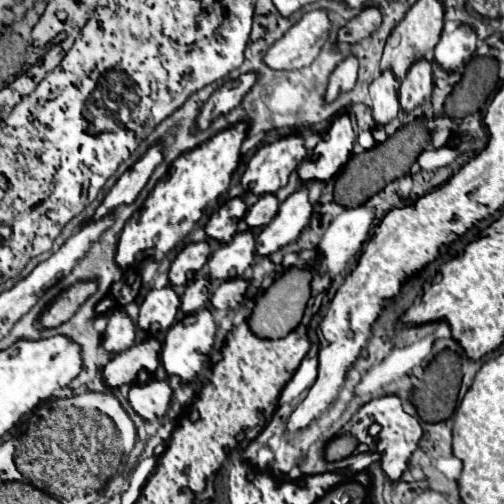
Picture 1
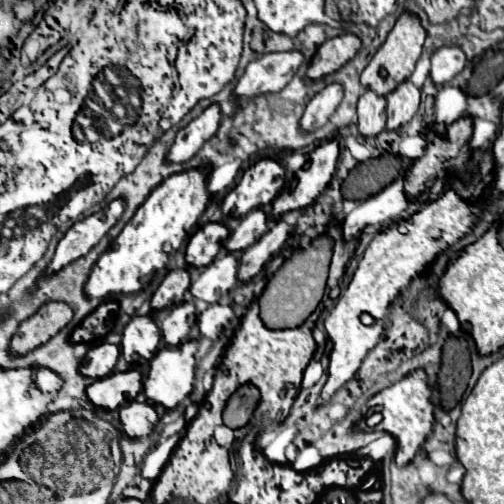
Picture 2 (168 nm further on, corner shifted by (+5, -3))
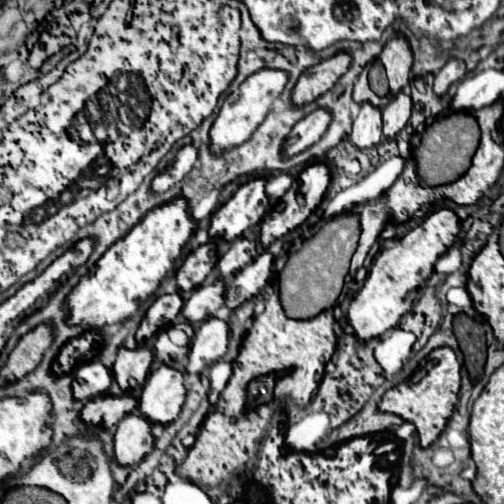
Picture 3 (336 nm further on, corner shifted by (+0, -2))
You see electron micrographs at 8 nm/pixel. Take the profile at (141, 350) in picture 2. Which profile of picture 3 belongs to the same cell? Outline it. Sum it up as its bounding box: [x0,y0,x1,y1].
[113,346,153,390]

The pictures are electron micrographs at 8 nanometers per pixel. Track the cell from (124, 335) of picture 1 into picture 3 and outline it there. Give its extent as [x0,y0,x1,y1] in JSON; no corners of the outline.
[73,360,113,400]

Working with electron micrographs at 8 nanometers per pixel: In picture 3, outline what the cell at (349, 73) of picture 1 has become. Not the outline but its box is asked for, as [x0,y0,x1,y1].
[285,108,331,156]

